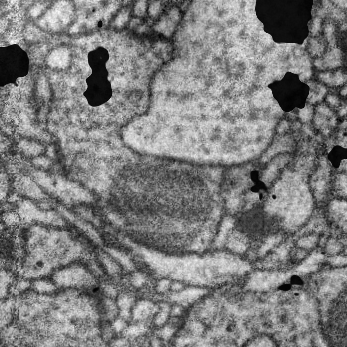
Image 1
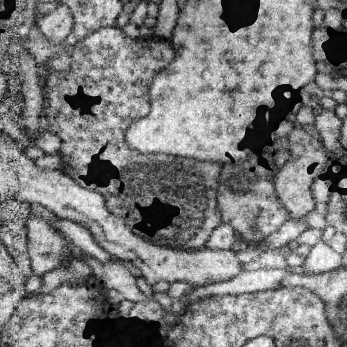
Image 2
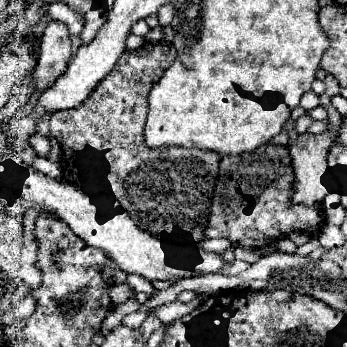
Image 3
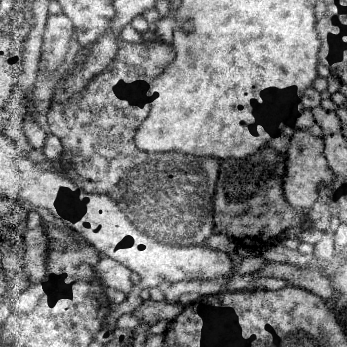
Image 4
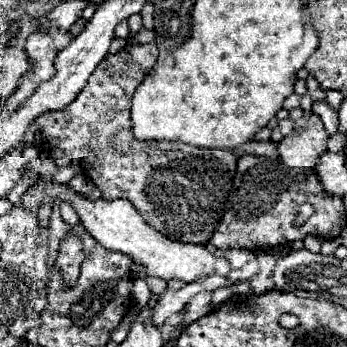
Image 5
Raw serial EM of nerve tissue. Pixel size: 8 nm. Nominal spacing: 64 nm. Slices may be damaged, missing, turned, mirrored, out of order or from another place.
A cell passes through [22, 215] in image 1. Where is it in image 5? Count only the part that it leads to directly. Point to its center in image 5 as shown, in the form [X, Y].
[2, 206]

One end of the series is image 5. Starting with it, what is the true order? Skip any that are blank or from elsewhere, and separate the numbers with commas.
5, 3, 4, 2, 1

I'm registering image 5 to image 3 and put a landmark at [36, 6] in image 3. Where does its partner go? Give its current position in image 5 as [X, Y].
[20, 4]

